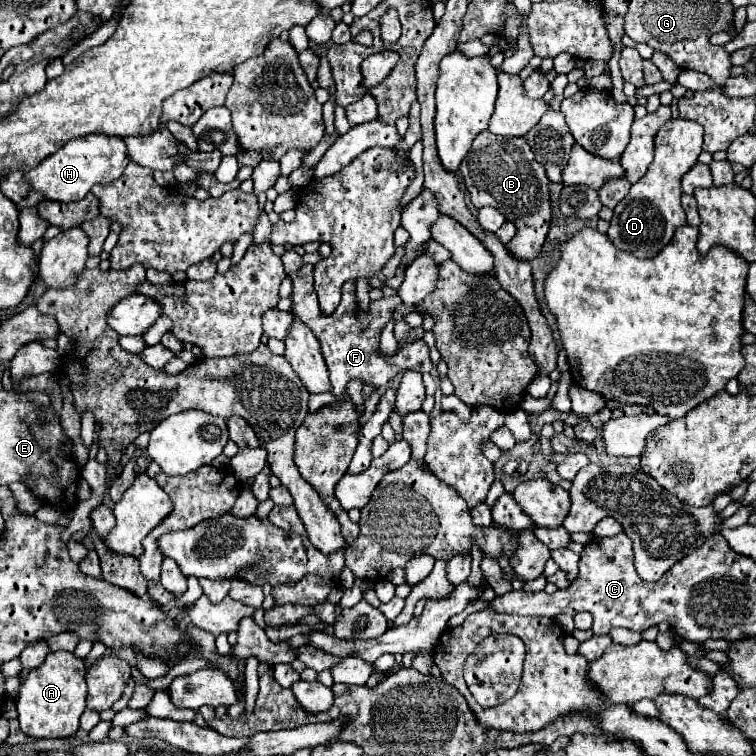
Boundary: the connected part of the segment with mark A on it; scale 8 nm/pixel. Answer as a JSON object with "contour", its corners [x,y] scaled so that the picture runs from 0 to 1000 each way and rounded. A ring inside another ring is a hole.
{"contour":[[[74,861],[74,864],[63,864],[61,874],[42,885],[37,890],[37,898],[26,906],[26,919],[21,925],[21,935],[24,935],[24,954],[26,954],[26,964],[45,975],[45,978],[85,978],[85,975],[98,975],[101,967],[106,964],[106,946],[114,938],[114,880],[111,872],[103,872],[98,864],[90,861]]]}

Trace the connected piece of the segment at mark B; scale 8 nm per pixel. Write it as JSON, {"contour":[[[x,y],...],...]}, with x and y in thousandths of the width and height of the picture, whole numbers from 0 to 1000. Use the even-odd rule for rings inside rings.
{"contour":[[[648,173],[630,179],[622,205],[608,218],[616,250],[627,274],[659,274],[659,279],[685,300],[683,313],[669,324],[672,332],[693,345],[706,343],[722,316],[728,298],[728,255],[720,221],[706,210],[693,181],[661,181]]]}

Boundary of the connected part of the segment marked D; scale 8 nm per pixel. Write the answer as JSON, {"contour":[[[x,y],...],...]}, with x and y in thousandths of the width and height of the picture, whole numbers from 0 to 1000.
{"contour":[[[886,157],[868,176],[868,205],[860,216],[854,231],[833,247],[833,255],[815,271],[812,287],[807,292],[804,313],[823,329],[841,340],[865,340],[889,316],[894,300],[907,295],[907,282],[899,271],[899,237],[918,221],[923,205],[929,202],[929,176],[931,171],[915,157]]]}

